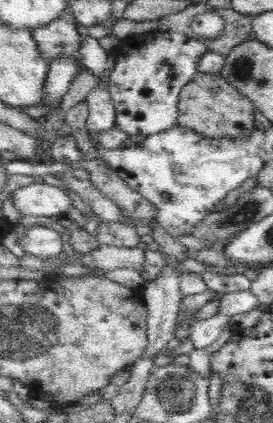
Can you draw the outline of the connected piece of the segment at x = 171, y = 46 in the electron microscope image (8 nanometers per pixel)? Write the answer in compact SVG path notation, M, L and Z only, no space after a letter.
M154 30L121 39L113 52L115 63L109 74L109 93L116 111L114 128L128 134L151 135L177 123L182 88L198 72L198 62L208 48L202 38L172 31Z

